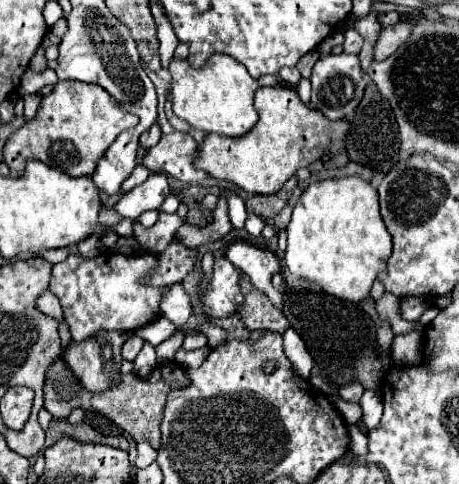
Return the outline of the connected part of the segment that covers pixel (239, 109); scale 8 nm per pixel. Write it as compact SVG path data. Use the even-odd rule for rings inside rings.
M211 55L207 67L199 69L191 67L187 59L173 57L169 63L169 71L173 75L173 111L189 125L201 129L203 133L219 133L227 137L239 137L255 127L257 111L253 107L253 95L259 85L255 79L251 79L249 71L233 57Z

